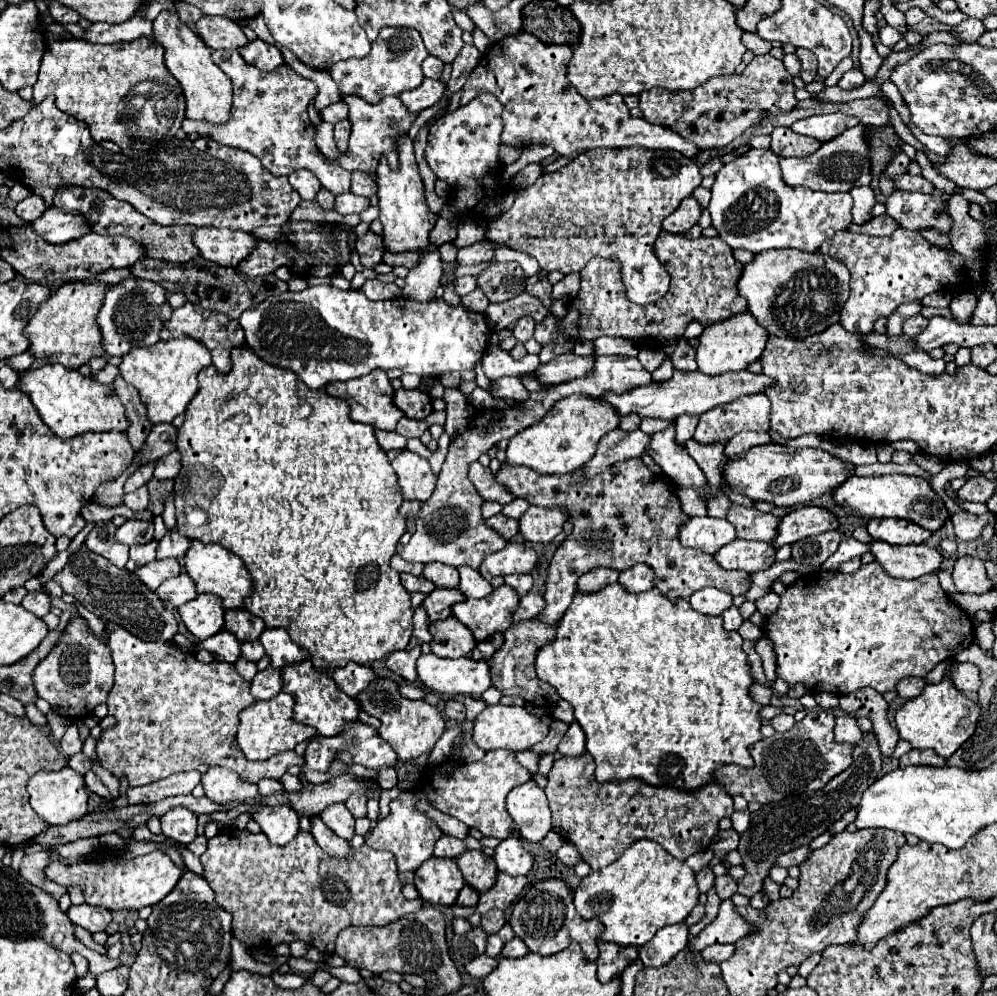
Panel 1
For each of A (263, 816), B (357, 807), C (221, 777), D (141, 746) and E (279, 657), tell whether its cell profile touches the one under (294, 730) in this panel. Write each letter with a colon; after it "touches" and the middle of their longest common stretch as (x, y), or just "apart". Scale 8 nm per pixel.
A: apart
B: apart
C: apart
D: touches (240, 747)
E: apart

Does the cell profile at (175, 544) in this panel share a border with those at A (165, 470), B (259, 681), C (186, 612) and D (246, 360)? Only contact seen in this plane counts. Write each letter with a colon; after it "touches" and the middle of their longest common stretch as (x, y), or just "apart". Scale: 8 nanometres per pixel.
A: apart
B: apart
C: apart
D: touches (182, 534)

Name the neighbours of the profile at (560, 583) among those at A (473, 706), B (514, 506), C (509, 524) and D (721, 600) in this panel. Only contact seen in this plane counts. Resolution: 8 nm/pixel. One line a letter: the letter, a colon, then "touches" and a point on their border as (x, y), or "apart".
A: apart
B: touches (522, 498)
C: apart
D: touches (714, 587)

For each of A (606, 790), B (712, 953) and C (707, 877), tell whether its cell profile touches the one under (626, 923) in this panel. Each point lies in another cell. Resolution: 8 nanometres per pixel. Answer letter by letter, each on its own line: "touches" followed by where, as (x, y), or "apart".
A: touches (642, 839)
B: apart
C: touches (696, 883)

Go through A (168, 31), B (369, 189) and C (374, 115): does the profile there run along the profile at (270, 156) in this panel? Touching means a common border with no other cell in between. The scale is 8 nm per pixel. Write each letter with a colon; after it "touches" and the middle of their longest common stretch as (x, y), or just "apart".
A: touches (231, 95)
B: touches (349, 181)
C: touches (335, 165)

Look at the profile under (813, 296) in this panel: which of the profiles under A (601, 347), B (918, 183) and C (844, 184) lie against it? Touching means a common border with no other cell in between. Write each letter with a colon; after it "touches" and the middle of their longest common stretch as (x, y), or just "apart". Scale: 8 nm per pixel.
A: apart
B: apart
C: apart

